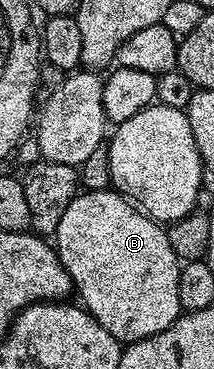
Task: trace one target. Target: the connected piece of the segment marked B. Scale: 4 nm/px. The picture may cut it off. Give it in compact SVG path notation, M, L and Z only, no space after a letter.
M112 188L78 192L63 219L59 219L55 248L67 275L71 275L76 296L81 296L80 304L104 329L111 331L116 341L128 343L154 337L175 324L181 316L179 279L182 262L175 251L171 251L168 232Z

